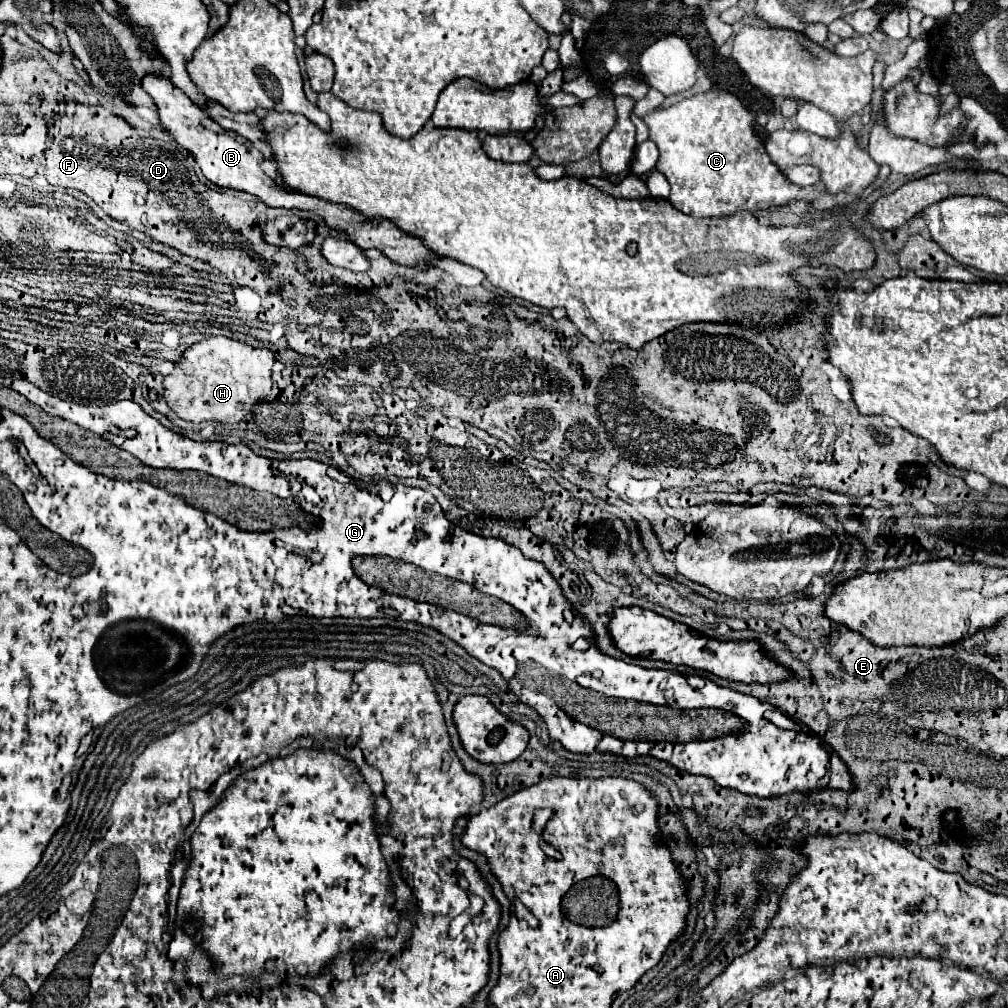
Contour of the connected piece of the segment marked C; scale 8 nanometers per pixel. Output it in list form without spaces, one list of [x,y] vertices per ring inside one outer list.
[[[716,90],[694,94],[678,104],[642,116],[642,120],[650,130],[648,138],[658,146],[660,152],[656,170],[666,176],[672,188],[668,200],[692,218],[726,218],[742,210],[754,214],[758,210],[784,206],[800,192],[800,186],[786,182],[778,166],[772,164],[772,160],[764,152],[758,136],[754,134],[754,112],[746,110],[744,104],[730,92]]]

